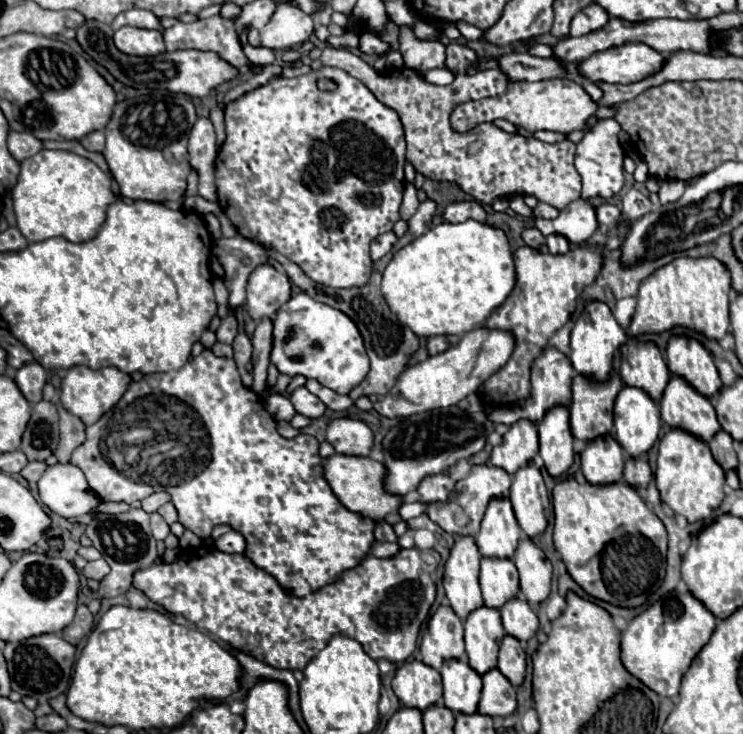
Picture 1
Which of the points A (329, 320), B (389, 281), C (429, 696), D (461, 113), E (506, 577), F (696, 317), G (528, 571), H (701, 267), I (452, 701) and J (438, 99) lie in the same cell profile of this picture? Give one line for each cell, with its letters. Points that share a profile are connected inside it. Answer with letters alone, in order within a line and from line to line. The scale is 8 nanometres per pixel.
A
B
C
D
E
F H
G
I
J

